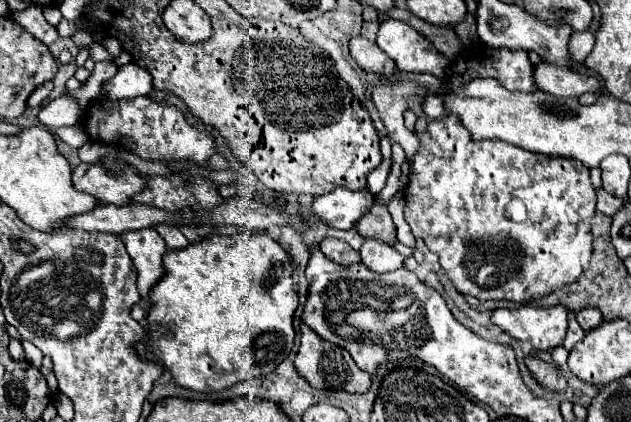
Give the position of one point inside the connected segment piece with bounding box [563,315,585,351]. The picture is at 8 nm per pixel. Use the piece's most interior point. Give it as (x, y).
(574, 334)

